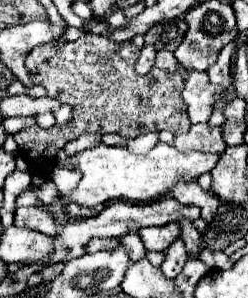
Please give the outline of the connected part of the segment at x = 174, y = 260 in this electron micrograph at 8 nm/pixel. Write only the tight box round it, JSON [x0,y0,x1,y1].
[161,239,189,279]

